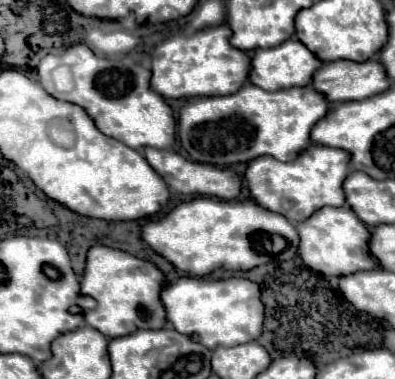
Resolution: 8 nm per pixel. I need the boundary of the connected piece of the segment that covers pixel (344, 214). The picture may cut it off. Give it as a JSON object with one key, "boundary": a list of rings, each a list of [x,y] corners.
{"boundary":[[[349,204],[341,208],[321,208],[317,210],[309,220],[297,224],[301,244],[299,244],[299,256],[303,262],[325,274],[325,276],[345,276],[355,274],[361,270],[373,270],[377,268],[377,258],[369,254],[369,242],[371,242],[371,230],[357,218],[357,214],[351,210]]]}

